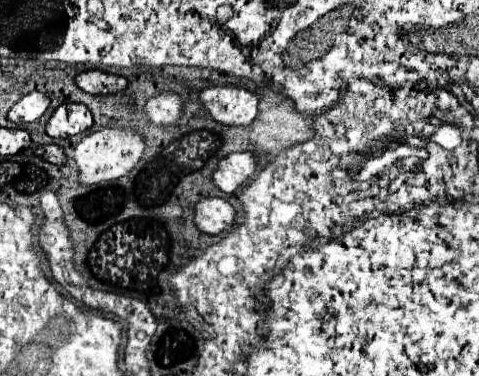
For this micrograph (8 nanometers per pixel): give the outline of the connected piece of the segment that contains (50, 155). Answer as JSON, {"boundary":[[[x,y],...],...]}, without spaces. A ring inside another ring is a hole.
{"boundary":[[[47,145],[47,147],[45,147],[45,155],[43,155],[43,159],[49,161],[49,163],[55,163],[55,165],[63,165],[63,163],[67,163],[67,155],[65,155],[63,147],[59,147],[59,145]]]}

